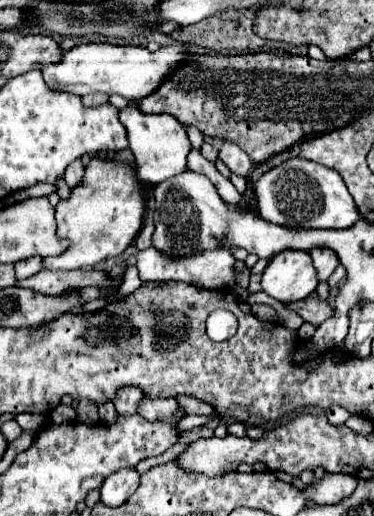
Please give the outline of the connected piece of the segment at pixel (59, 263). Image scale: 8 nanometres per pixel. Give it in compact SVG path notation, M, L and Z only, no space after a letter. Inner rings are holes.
M93 156L85 168L83 180L71 190L67 200L55 206L57 236L69 240L69 248L59 256L43 258L43 270L81 270L115 258L137 238L147 210L147 196L137 174L137 164L121 160L103 160Z

